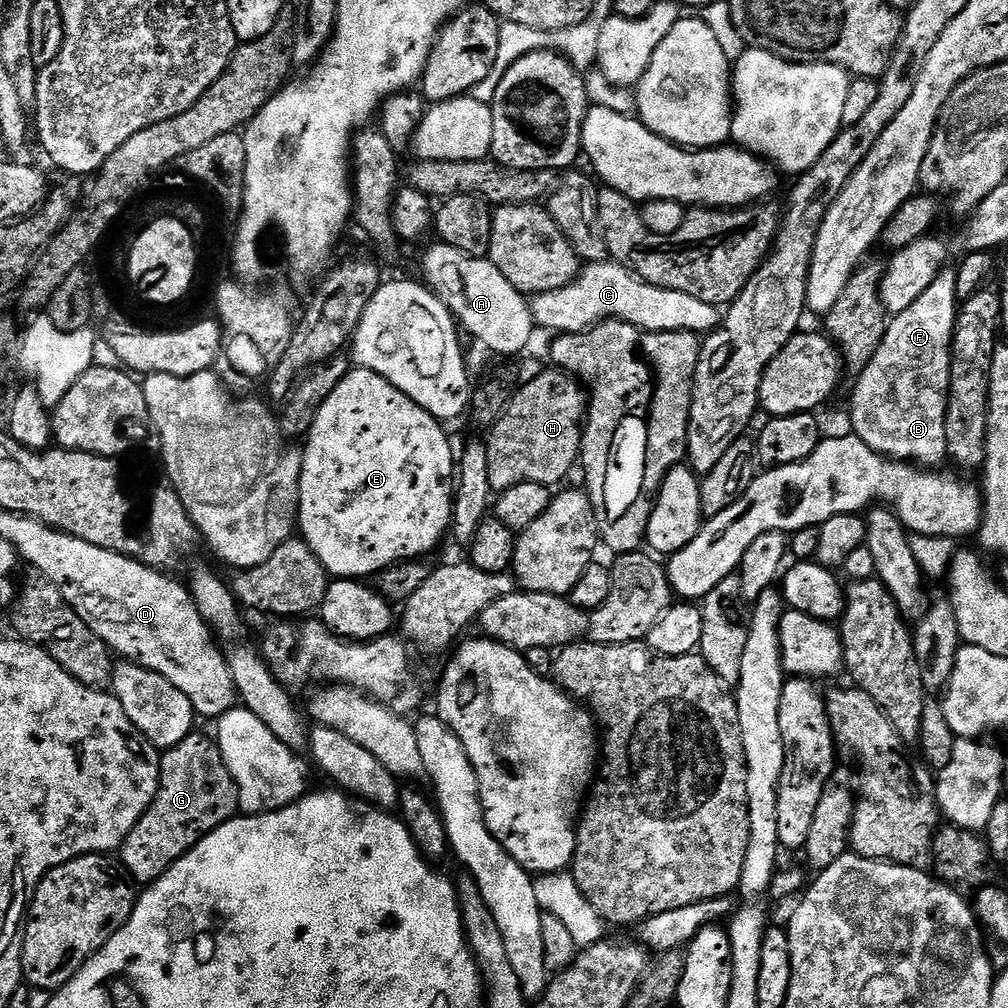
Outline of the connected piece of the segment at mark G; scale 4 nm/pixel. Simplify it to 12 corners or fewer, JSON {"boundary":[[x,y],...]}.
{"boundary":[[200,730],[160,757],[152,805],[118,849],[153,884],[240,812],[234,778]]}

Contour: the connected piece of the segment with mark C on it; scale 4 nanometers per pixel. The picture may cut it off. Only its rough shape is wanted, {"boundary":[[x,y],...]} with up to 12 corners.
{"boundary":[[585,263],[531,297],[535,327],[587,332],[621,320],[711,334],[717,305],[647,284],[625,265]]}

